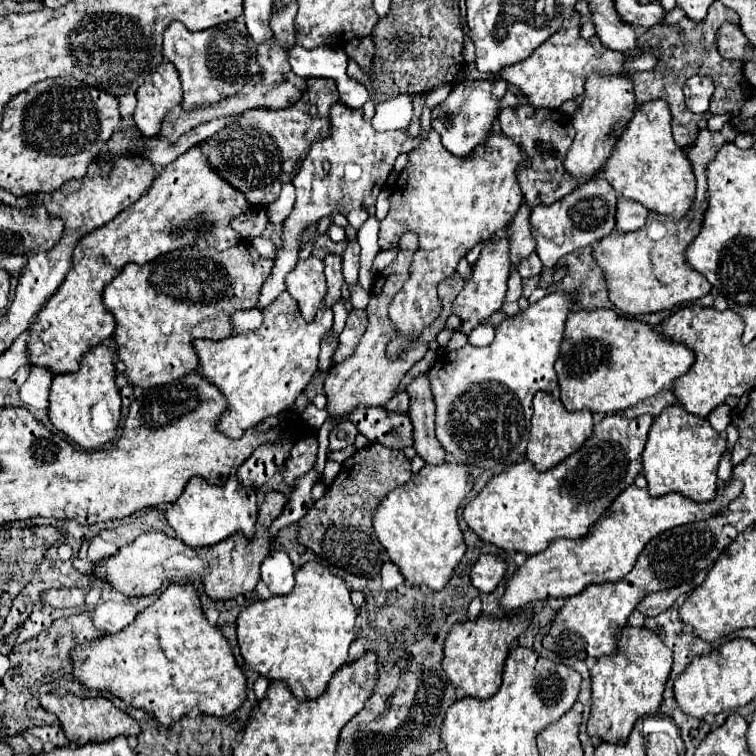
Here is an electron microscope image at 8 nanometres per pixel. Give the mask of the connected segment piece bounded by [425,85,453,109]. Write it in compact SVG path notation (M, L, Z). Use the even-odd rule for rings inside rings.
M441 85L439 89L433 89L431 93L427 93L427 95L425 95L425 99L427 99L427 101L425 101L425 105L429 105L431 109L433 109L433 107L437 107L437 105L439 105L447 95L449 95L451 87L453 87L453 85Z

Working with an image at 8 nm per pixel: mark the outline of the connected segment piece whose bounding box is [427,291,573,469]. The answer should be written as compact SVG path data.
M553 291L541 301L529 305L529 309L517 313L515 317L505 317L495 327L495 341L487 347L465 345L455 351L445 351L439 355L433 369L427 373L437 405L435 431L437 439L447 451L447 455L469 467L499 469L511 463L519 463L525 457L529 439L529 417L533 413L531 399L537 391L553 393L557 387L557 375L553 363L559 355L559 343L563 339L563 325L571 309L573 297L565 291Z

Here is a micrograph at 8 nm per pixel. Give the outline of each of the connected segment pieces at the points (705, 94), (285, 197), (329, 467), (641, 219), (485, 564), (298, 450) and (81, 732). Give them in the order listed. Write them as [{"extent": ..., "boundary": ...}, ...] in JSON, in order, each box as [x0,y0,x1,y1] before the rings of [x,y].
[{"extent":[683,75,714,113],"boundary":[[[695,75],[683,86],[685,103],[693,113],[707,113],[714,93],[714,83],[709,76]]]},{"extent":[265,183,295,225],"boundary":[[[291,183],[283,185],[283,191],[281,191],[279,199],[275,199],[271,205],[265,207],[269,221],[273,225],[283,225],[285,217],[289,217],[291,209],[293,209],[293,203],[295,203],[295,187]]]},{"extent":[321,459,339,485],"boundary":[[[329,459],[329,461],[325,463],[325,471],[323,471],[323,479],[321,479],[321,481],[323,481],[325,485],[331,485],[333,479],[337,477],[337,473],[339,473],[339,463]]]},{"extent":[617,199,649,231],"boundary":[[[619,199],[617,203],[617,229],[619,231],[637,231],[645,225],[649,211],[639,205],[637,201],[629,201],[629,199]]]},{"extent":[469,555,505,593],"boundary":[[[481,555],[469,575],[475,589],[481,593],[491,593],[505,575],[505,561],[499,555]]]},{"extent":[283,435,317,485],"boundary":[[[307,435],[299,439],[291,449],[291,457],[285,463],[285,471],[283,471],[285,483],[293,485],[297,477],[305,475],[315,465],[315,457],[317,457],[317,437]]]},{"extent":[39,693,139,745],"boundary":[[[45,693],[39,697],[39,703],[45,711],[57,715],[57,719],[61,721],[61,729],[65,733],[65,737],[73,743],[73,745],[85,745],[91,741],[107,741],[113,739],[117,735],[139,735],[139,723],[135,719],[131,719],[127,713],[123,713],[121,709],[117,709],[109,699],[105,697],[75,697],[71,693],[63,695],[63,697],[55,697],[53,693]]]}]

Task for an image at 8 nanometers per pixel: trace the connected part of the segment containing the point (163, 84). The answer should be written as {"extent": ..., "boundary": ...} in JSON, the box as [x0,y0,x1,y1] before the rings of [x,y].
{"extent":[133,61,181,137],"boundary":[[[163,61],[137,89],[137,107],[133,121],[145,137],[153,137],[157,135],[165,113],[179,103],[181,81],[177,77],[177,69],[169,61]]]}

